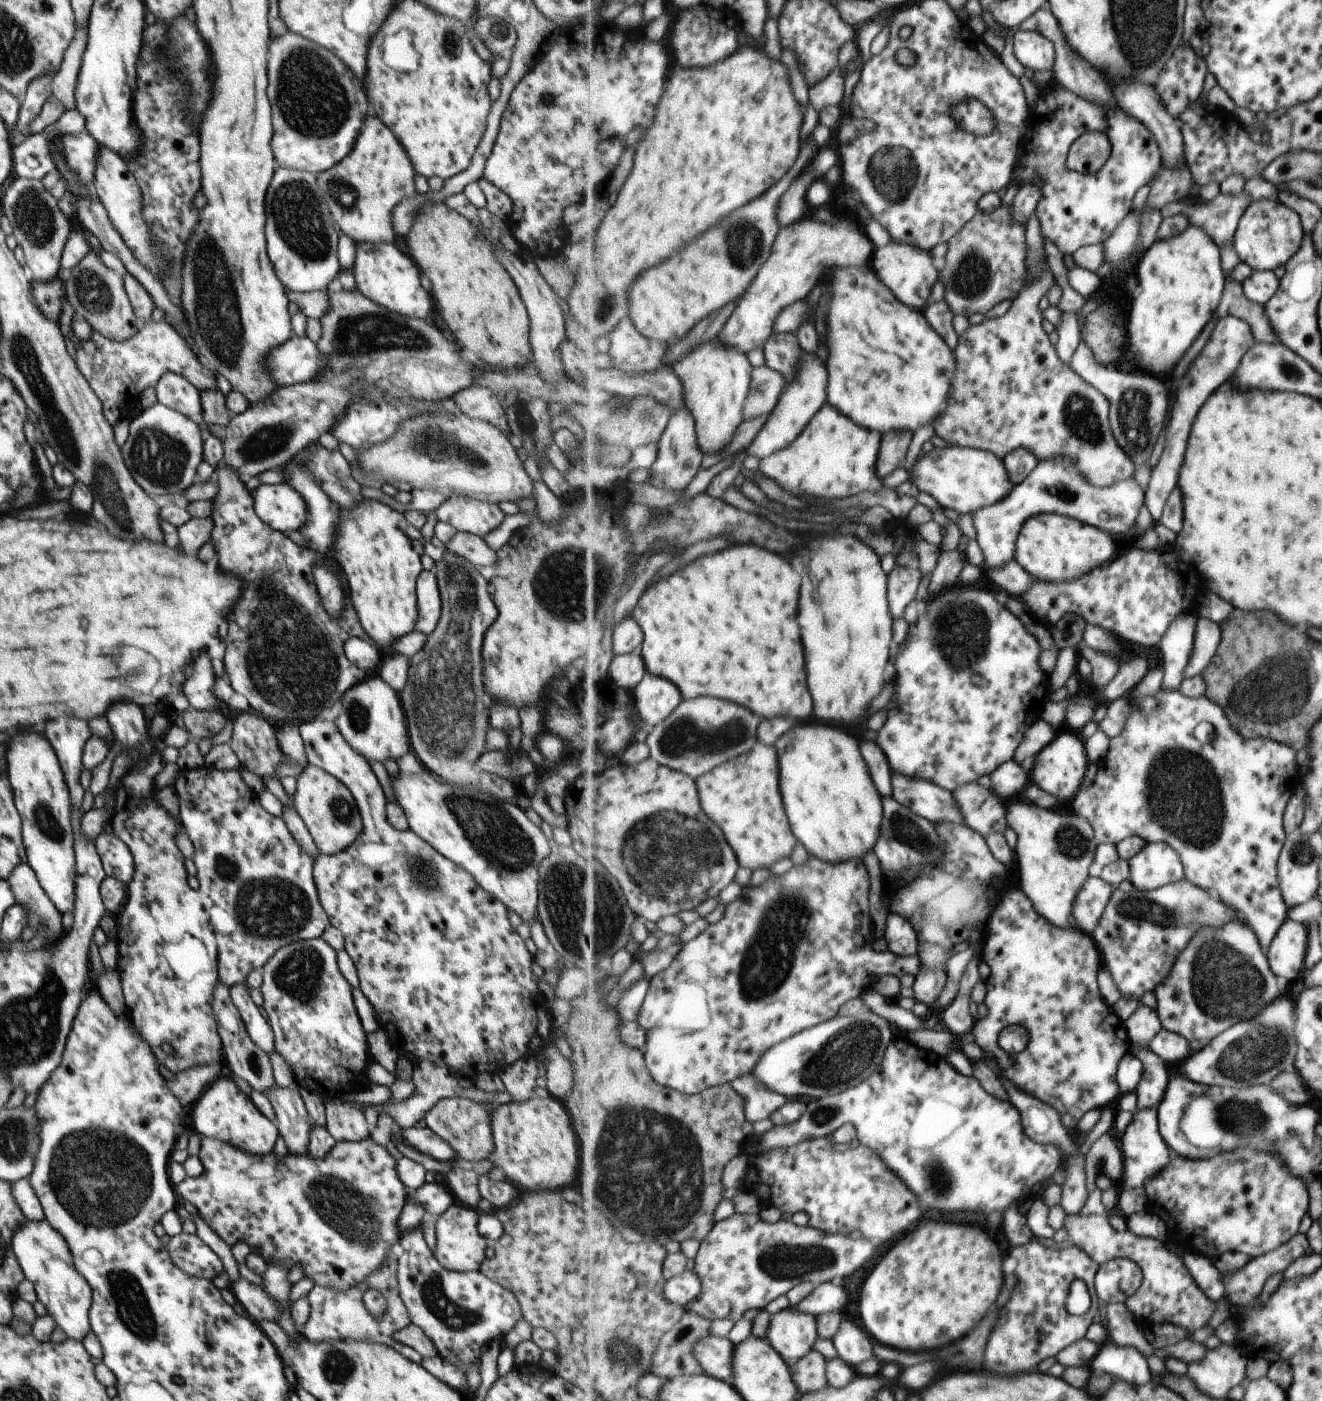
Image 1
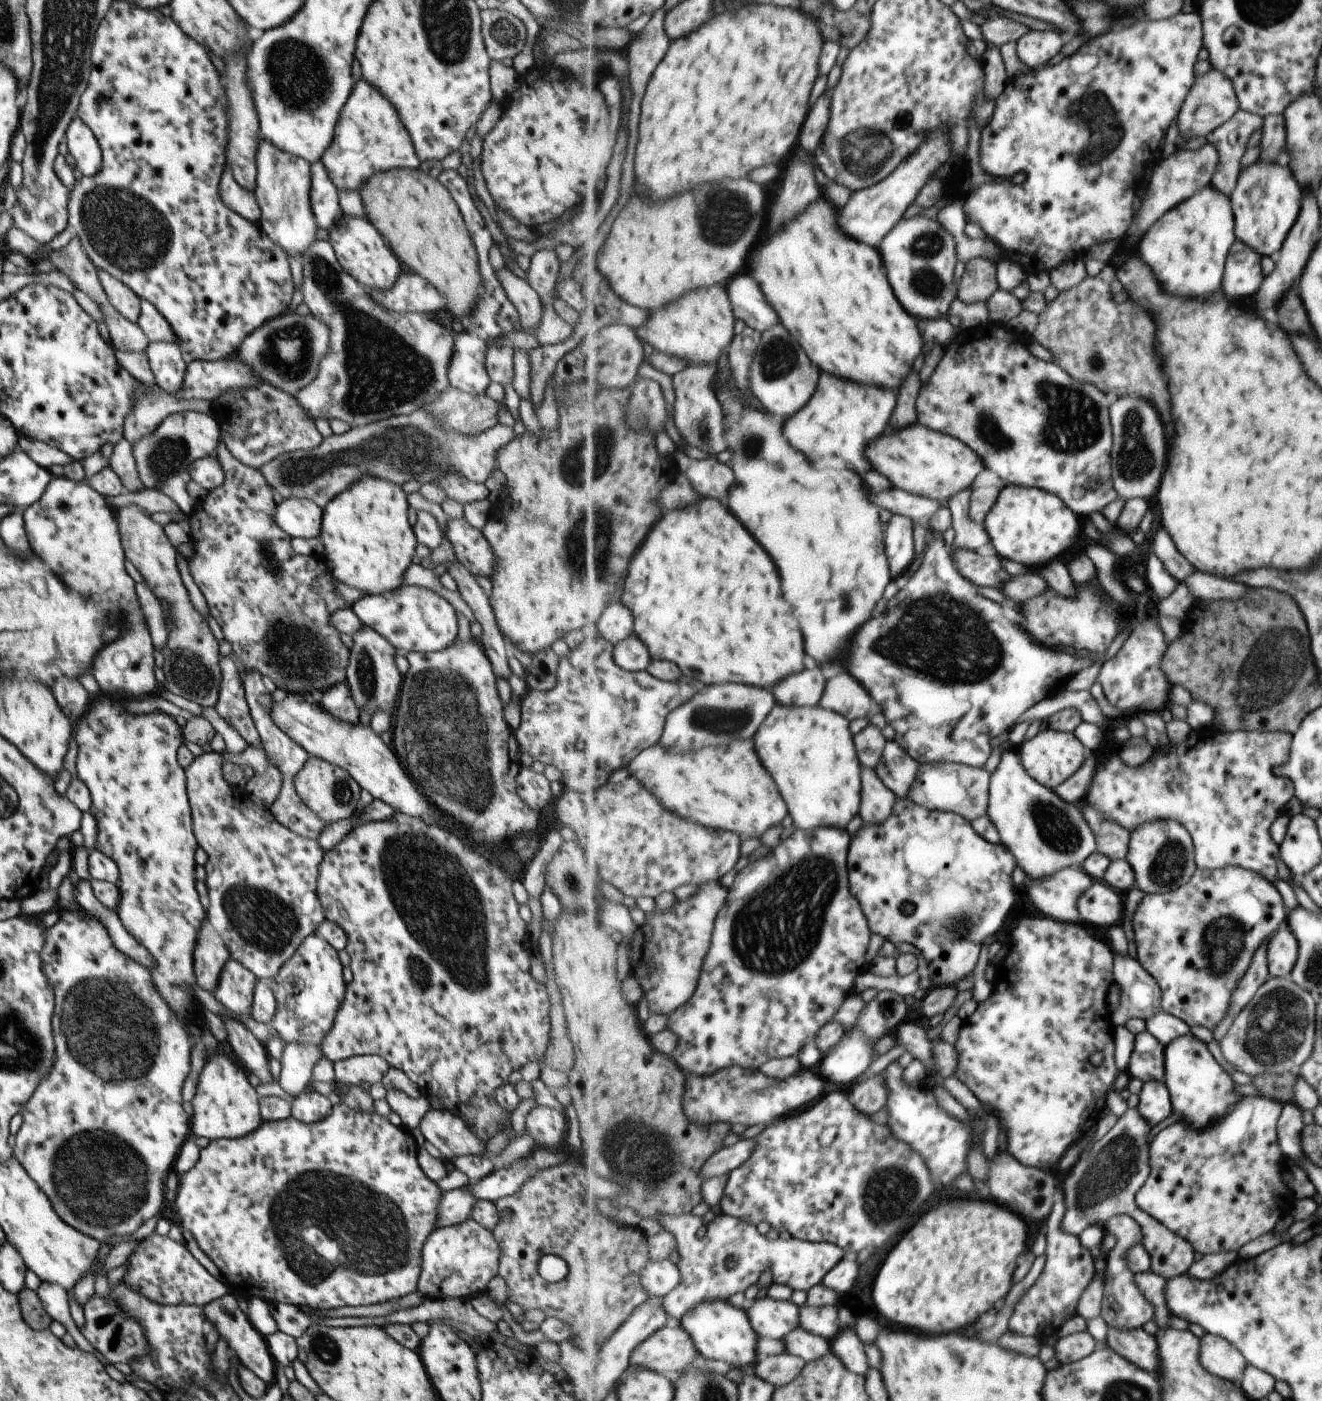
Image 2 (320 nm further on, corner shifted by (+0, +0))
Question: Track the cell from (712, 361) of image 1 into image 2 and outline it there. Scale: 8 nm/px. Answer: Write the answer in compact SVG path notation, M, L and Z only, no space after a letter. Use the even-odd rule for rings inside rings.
M713 286L713 290L693 290L693 294L685 294L681 302L673 302L673 306L665 306L665 310L650 312L649 318L636 330L636 333L654 350L683 357L690 362L689 365L716 364L723 350L725 348L727 350L729 344L735 340L736 319L727 290L723 286Z

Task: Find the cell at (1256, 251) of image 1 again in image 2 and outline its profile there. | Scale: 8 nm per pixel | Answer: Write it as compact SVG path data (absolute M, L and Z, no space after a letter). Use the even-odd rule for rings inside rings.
M1255 161L1240 172L1232 192L1236 237L1261 256L1275 256L1299 216L1299 186L1287 166Z

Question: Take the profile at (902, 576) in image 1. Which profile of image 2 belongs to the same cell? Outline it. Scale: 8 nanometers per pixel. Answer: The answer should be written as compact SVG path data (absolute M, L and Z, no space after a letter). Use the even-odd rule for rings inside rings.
M894 514L885 526L885 548L889 554L889 566L893 570L893 578L897 578L917 557L916 541L913 539L915 521L909 515Z

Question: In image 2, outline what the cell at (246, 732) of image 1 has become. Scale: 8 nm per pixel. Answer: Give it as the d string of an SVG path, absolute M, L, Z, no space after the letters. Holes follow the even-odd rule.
M227 656L218 658L220 685L213 710L233 728L246 746L262 746L246 703L241 674Z

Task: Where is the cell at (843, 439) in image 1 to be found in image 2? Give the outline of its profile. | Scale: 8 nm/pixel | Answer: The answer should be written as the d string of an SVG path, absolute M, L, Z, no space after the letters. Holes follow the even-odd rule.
M823 372L809 404L801 407L785 423L785 436L793 442L793 446L797 446L797 450L811 456L817 468L825 468L835 462L837 470L853 468L863 474L871 470L871 462L865 458L865 448L887 430L895 406L893 390L861 386Z

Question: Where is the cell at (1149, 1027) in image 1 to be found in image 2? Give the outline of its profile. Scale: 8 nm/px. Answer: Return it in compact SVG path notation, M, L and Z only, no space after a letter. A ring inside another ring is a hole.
M1116 954L1113 974L1121 988L1121 1004L1112 1012L1114 1024L1125 1026L1133 1018L1149 1020L1162 1011L1162 991L1157 980L1129 954Z

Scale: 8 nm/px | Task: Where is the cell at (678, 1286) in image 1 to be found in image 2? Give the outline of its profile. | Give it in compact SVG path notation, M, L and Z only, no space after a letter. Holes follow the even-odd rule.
M652 1258L647 1264L641 1273L641 1282L651 1297L664 1298L681 1284L683 1274L678 1264L668 1259L654 1261Z

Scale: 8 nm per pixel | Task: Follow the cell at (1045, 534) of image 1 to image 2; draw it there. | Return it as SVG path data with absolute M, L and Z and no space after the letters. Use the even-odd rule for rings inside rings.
M1008 484L1000 490L996 505L985 517L984 526L1000 557L1020 562L1030 570L1035 570L1043 567L1041 564L1057 560L1073 550L1083 530L1079 518L1064 499L1052 492Z

